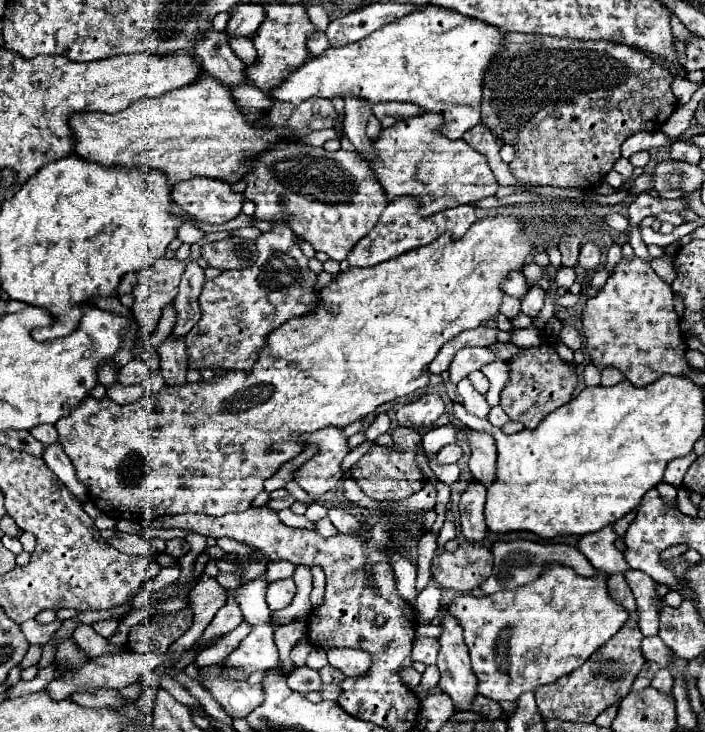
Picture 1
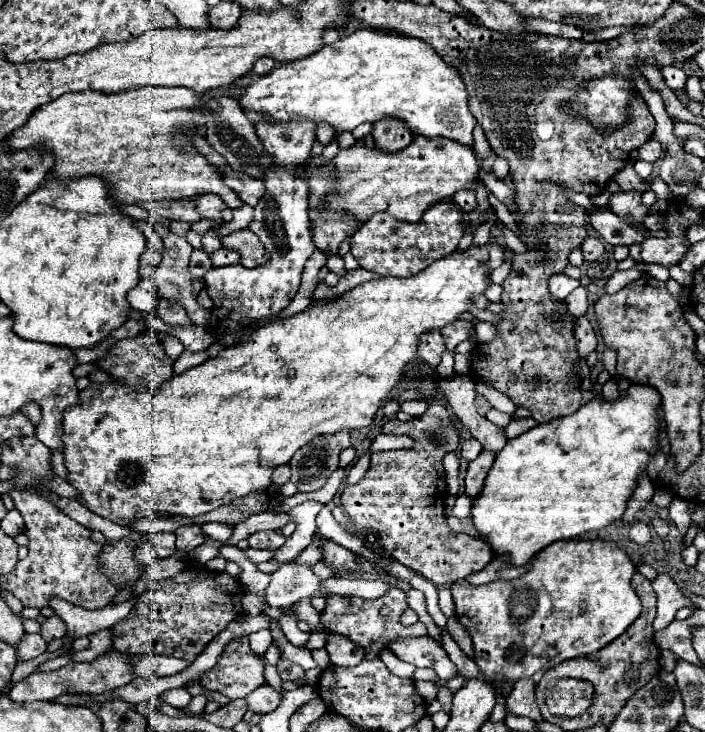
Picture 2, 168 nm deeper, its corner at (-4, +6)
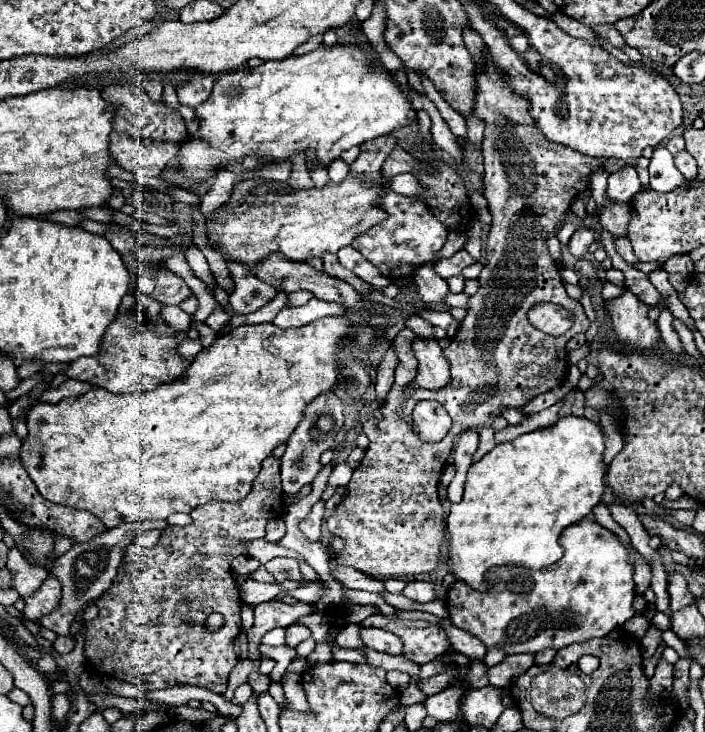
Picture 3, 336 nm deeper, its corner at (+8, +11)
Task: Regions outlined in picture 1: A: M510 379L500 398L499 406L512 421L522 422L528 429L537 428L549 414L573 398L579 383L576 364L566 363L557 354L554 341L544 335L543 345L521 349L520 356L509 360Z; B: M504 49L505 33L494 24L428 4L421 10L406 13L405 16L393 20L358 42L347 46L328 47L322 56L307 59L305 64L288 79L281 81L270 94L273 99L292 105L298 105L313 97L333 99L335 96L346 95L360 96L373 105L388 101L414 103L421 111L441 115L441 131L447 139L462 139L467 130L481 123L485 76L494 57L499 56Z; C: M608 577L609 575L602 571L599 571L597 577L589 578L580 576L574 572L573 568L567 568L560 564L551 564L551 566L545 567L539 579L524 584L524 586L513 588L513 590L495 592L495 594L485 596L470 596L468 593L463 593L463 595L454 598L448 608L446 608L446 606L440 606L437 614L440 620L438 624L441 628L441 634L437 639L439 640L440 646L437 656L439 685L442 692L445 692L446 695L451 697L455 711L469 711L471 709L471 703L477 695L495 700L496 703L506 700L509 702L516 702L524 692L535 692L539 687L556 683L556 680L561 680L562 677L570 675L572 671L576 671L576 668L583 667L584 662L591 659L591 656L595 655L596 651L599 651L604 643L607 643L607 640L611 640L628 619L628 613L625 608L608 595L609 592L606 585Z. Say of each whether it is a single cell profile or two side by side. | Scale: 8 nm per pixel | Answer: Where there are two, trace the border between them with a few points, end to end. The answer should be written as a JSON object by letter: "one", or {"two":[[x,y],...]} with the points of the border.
{"A":"one","B":"one","C":{"two":[[448,608],[463,630],[462,636],[471,670],[477,679],[477,694]]}}

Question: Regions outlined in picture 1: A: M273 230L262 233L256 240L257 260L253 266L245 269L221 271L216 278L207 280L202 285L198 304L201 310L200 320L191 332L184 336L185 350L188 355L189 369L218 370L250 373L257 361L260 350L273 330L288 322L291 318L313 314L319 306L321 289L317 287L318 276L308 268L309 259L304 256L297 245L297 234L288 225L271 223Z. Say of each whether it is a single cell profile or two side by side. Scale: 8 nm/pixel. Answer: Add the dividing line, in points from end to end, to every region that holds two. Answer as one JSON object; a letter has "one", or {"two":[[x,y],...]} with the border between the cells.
{"A":"one"}

